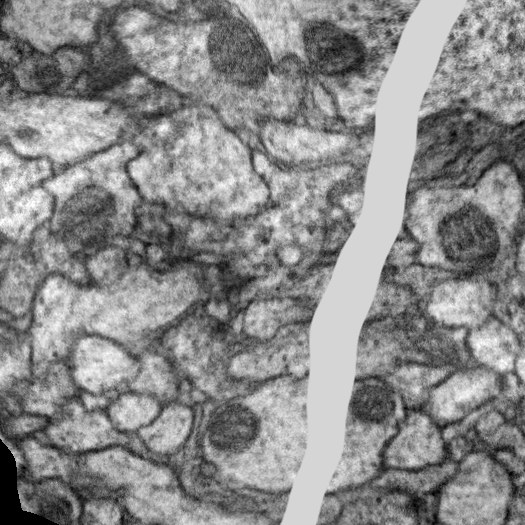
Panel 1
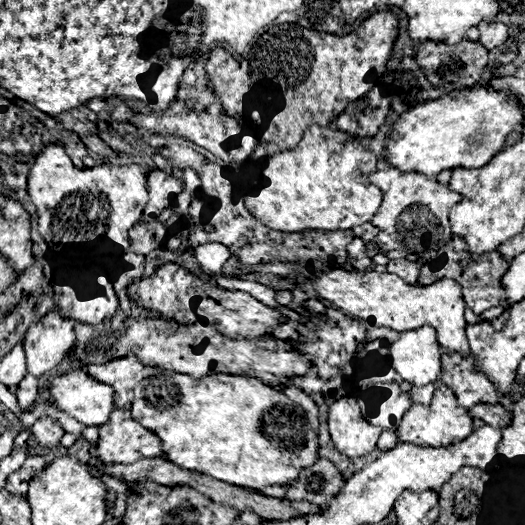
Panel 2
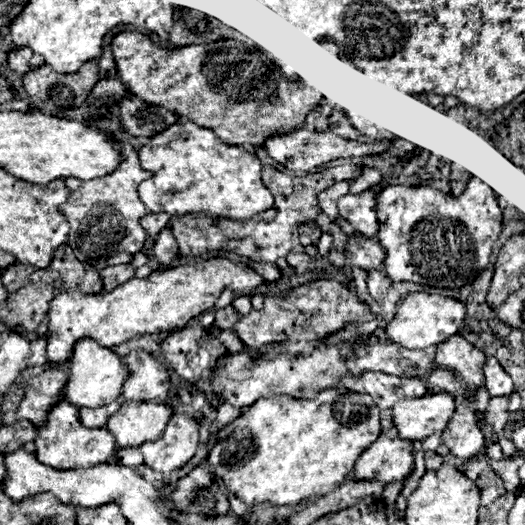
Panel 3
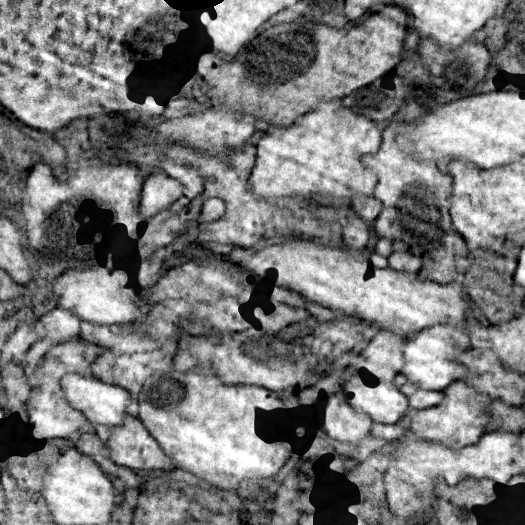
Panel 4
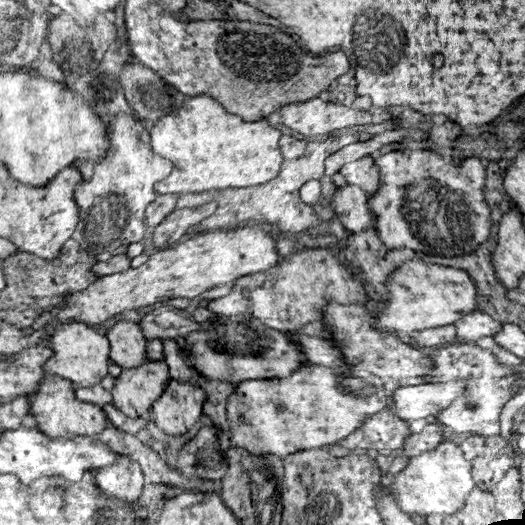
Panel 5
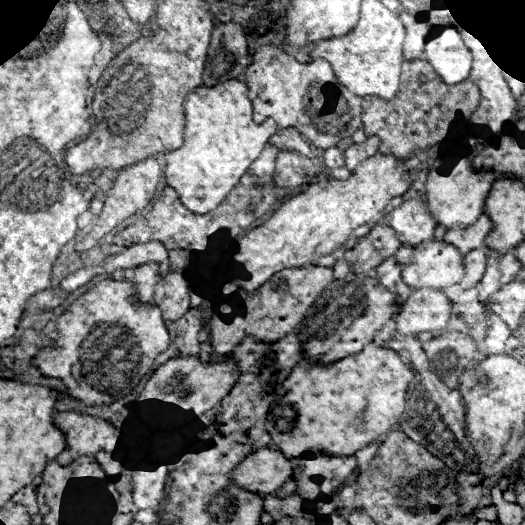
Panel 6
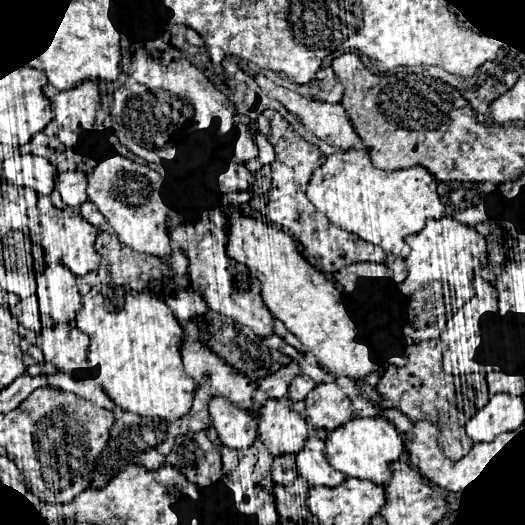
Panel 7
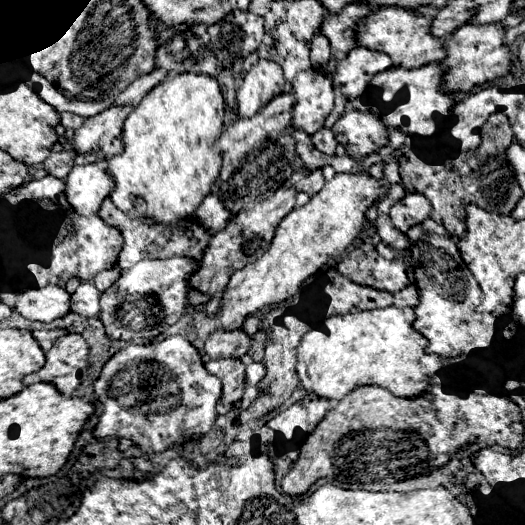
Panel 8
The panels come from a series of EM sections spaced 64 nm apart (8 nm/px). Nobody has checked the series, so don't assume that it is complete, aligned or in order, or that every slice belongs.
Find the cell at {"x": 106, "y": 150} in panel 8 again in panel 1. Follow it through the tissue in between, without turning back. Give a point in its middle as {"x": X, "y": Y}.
{"x": 420, "y": 442}

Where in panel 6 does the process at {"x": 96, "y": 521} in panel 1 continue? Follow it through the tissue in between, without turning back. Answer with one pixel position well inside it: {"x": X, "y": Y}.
{"x": 511, "y": 303}

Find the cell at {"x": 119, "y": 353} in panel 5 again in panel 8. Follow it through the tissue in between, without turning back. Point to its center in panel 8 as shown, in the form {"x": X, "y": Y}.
{"x": 362, "y": 132}

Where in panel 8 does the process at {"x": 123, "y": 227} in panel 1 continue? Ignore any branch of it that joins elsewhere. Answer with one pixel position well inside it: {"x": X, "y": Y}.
{"x": 452, "y": 323}

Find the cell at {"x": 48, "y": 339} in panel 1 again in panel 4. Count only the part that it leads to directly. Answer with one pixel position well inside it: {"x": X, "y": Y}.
{"x": 349, "y": 285}

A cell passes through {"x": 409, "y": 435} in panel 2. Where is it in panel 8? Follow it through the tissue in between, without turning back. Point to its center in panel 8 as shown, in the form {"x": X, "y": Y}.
{"x": 396, "y": 30}

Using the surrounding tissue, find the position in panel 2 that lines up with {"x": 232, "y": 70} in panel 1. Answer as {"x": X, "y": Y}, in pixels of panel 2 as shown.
{"x": 286, "y": 81}

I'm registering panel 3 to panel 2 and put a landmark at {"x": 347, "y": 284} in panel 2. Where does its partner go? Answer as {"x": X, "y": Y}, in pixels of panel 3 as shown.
{"x": 184, "y": 290}

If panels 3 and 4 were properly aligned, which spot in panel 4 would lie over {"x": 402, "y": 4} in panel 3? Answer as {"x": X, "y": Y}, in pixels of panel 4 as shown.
{"x": 131, "y": 23}

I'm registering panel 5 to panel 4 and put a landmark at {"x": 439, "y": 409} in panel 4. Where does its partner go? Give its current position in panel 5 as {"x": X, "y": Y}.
{"x": 83, "y": 406}

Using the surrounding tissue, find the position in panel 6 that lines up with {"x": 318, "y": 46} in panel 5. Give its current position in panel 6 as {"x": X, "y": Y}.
{"x": 82, "y": 134}

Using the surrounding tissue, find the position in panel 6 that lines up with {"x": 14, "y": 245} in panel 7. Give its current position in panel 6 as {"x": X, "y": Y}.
{"x": 215, "y": 507}

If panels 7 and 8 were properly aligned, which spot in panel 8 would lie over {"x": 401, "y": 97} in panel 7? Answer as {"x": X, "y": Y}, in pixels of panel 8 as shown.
{"x": 354, "y": 455}

